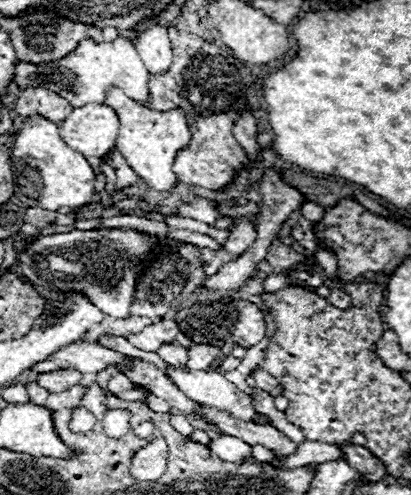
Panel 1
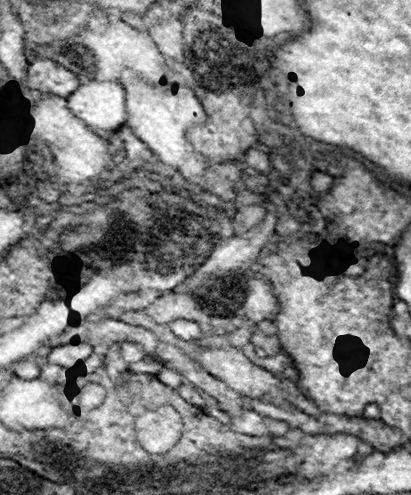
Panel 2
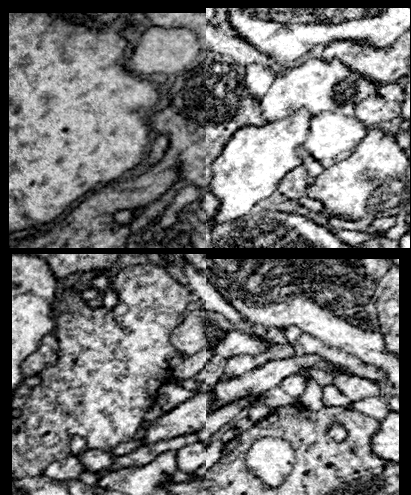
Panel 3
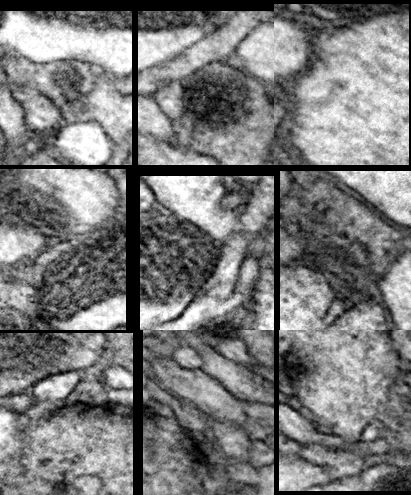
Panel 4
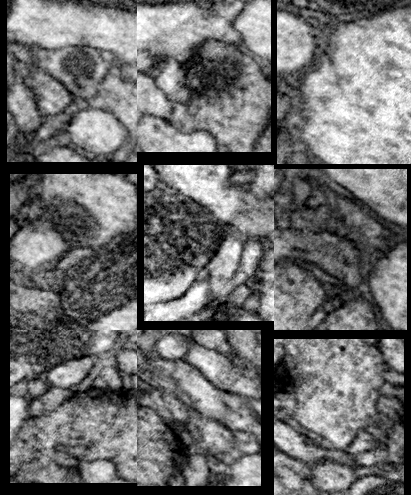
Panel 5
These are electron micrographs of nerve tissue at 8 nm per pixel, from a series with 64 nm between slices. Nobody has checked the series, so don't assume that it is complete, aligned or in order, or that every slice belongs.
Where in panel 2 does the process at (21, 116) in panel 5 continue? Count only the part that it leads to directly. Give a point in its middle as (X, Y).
(11, 45)

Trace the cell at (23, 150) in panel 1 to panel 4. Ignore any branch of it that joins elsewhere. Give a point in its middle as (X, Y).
(75, 200)

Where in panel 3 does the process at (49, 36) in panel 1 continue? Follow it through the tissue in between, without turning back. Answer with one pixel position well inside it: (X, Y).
(384, 67)

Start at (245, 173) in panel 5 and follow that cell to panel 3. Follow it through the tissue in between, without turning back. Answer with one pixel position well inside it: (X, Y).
(206, 203)

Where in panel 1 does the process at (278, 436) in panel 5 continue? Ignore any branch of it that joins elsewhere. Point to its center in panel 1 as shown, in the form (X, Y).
(212, 389)

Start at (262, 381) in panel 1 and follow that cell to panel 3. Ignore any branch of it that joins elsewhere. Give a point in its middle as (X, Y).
(190, 367)

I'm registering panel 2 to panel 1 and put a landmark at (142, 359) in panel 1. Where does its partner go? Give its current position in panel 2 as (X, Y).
(153, 332)

